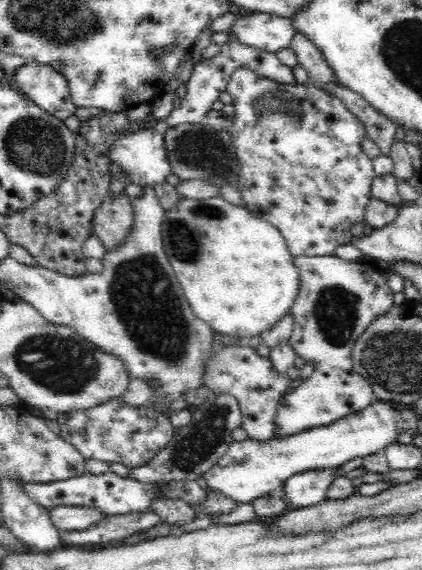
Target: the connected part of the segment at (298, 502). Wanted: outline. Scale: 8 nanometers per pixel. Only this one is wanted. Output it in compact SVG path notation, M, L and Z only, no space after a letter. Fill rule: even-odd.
M318 468L294 474L282 485L282 500L288 505L302 508L324 501L326 493L333 483L332 468Z

